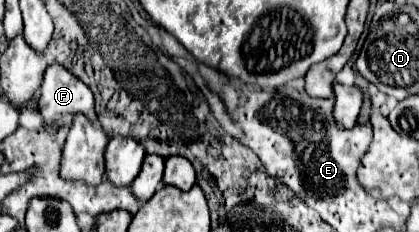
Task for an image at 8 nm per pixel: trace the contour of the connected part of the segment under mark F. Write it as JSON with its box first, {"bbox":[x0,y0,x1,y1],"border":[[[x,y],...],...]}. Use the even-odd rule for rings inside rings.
{"bbox":[38,62,96,128],"border":[[[56,62],[46,68],[44,82],[40,86],[38,112],[46,126],[56,128],[70,128],[74,116],[82,112],[90,122],[96,122],[92,90]]]}

